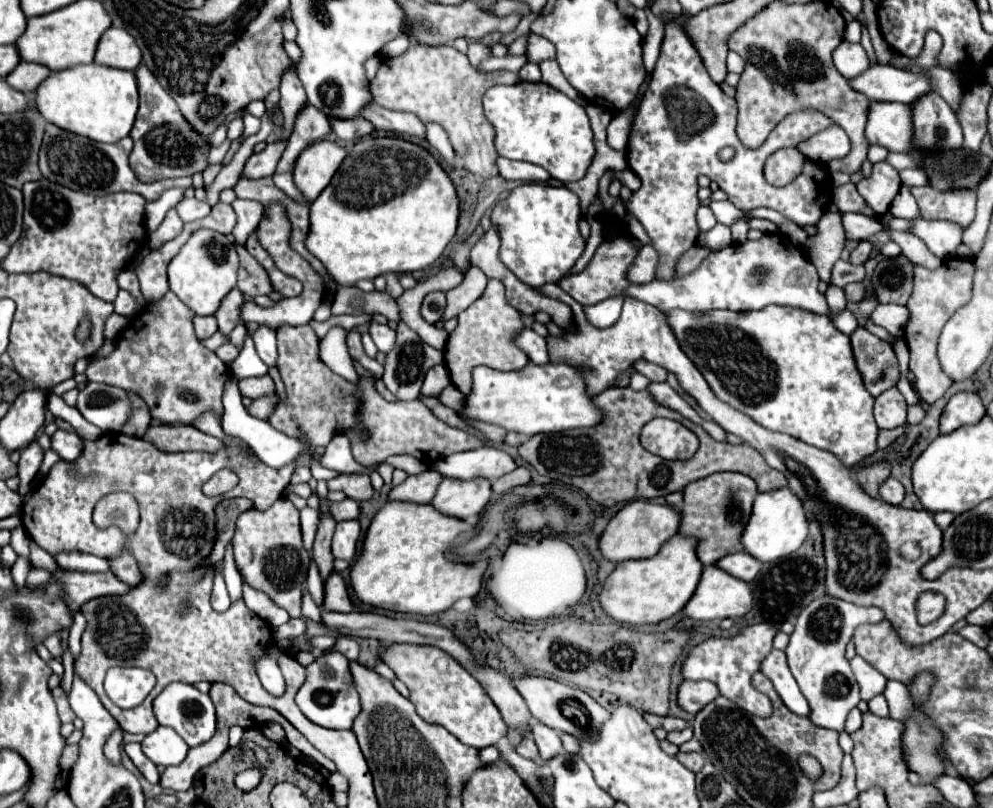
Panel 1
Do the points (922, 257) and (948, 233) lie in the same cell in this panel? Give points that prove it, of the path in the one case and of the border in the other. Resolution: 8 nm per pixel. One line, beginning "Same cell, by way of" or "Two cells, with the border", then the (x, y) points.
Two cells, with the border (888, 228), (916, 235), (925, 243), (932, 256), (938, 257), (938, 260), (941, 262)

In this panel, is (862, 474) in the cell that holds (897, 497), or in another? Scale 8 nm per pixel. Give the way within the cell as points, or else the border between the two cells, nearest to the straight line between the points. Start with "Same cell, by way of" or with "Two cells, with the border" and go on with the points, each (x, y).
Two cells, with the border (880, 499), (880, 486), (884, 484), (884, 482), (890, 476)

